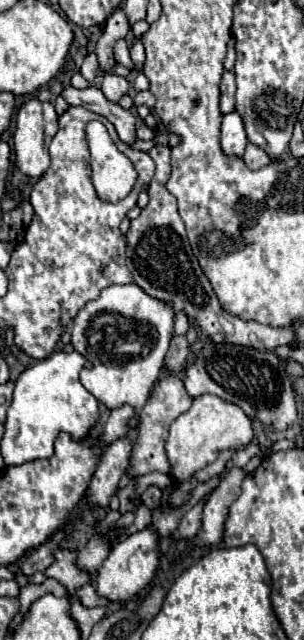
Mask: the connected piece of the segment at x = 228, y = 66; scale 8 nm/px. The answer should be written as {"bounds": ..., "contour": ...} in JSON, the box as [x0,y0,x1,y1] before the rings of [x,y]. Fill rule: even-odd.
{"bounds":[224,29,236,70],"contour":[[[231,29],[231,37],[227,45],[227,54],[226,59],[224,61],[224,70],[232,70],[234,68],[235,60],[236,60],[236,51],[234,49],[234,43],[236,40],[234,39],[234,32]]]}

